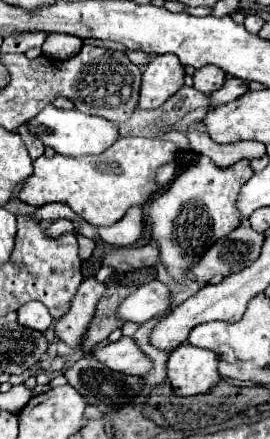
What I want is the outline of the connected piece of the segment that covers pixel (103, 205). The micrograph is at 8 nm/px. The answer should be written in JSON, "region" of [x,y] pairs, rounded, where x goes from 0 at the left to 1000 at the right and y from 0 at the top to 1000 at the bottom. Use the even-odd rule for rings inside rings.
{"region":[[[437,314],[370,355],[170,355],[126,364],[126,396],[89,415],[67,451],[111,469],[222,460],[259,469],[341,515],[430,510],[474,474],[526,465],[578,433],[578,387],[644,364],[652,333],[600,314]]]}

